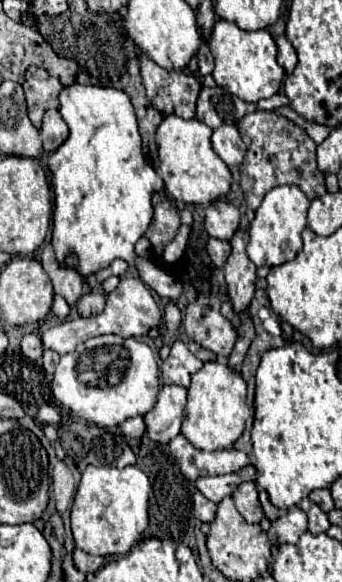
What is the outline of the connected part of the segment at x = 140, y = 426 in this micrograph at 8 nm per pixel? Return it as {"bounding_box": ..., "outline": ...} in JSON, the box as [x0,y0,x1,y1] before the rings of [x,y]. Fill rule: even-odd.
{"bounding_box":[119,417,145,439],"outline":[[[143,417],[127,419],[127,421],[123,421],[119,427],[121,427],[121,431],[123,431],[127,437],[135,437],[135,439],[139,439],[139,437],[145,433],[145,421],[143,421]]]}

